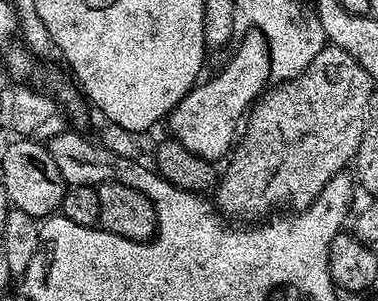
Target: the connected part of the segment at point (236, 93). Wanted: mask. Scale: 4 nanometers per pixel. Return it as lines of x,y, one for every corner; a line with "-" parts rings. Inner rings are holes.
246,31
240,37
236,49
259,50
259,54
255,54
255,58
251,58
251,54
243,58
243,54
237,53
234,49
225,68
213,76
216,82
219,82
219,86
215,86
219,94
195,94
190,90
167,117
167,125
169,124
172,132
170,135
183,147
207,161
217,162
221,157
224,159
230,153
235,140
231,133
219,132
219,123
233,124
238,119
240,121
246,110
266,89
271,78
270,50
261,31

